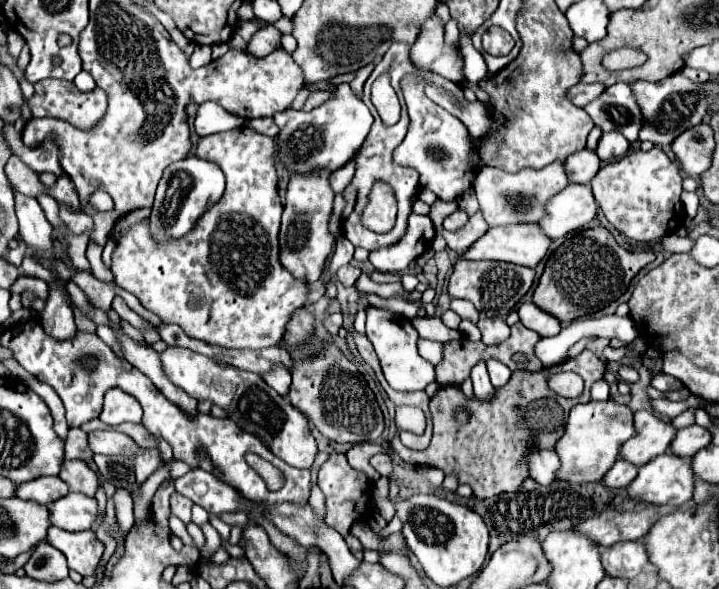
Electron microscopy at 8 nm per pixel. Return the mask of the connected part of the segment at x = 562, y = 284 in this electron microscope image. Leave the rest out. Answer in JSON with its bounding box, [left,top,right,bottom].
[534,226,654,322]

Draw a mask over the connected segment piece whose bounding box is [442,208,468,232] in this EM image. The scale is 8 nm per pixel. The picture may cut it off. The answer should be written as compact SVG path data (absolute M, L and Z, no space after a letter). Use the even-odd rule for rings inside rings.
M458 208L458 210L452 212L448 218L444 218L444 224L442 224L442 226L444 226L446 230L452 230L452 232L454 232L454 230L458 230L460 226L464 226L466 220L468 220L468 214Z

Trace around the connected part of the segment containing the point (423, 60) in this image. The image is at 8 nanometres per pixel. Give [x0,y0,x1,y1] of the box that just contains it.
[410,14,464,82]

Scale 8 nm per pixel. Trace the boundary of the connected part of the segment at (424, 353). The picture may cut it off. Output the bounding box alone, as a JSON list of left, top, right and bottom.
[418,340,442,364]

